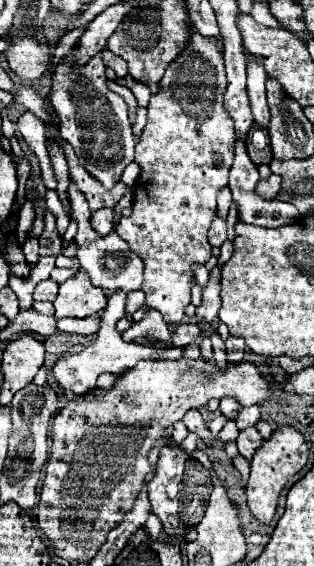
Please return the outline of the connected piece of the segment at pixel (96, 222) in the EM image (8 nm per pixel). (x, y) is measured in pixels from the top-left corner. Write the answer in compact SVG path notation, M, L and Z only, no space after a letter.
M102 208L102 210L96 210L90 218L92 222L92 228L98 232L98 234L110 234L112 232L112 220L114 220L114 210L112 208Z

